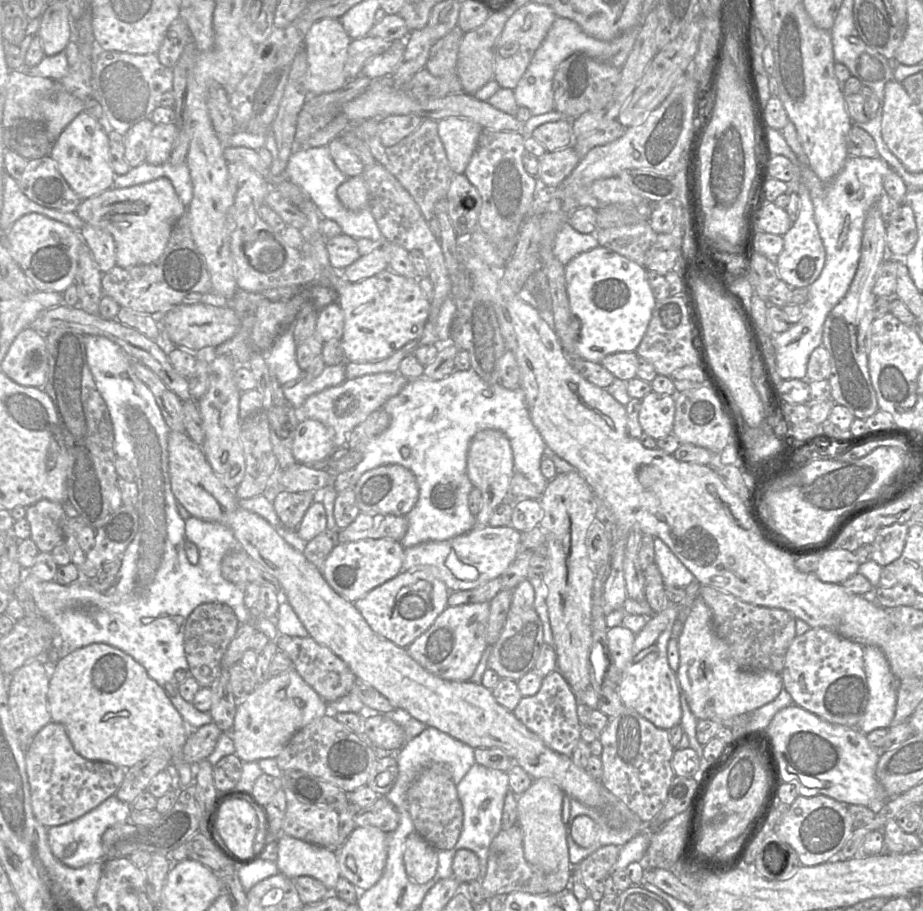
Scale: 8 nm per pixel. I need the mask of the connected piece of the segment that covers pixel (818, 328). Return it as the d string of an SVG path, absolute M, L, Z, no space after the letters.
M848 156L841 171L830 182L822 182L810 167L799 165L800 182L809 190L826 258L821 274L807 287L808 301L800 305L801 319L787 331L770 335L776 353L776 372L783 380L806 378L810 354L822 345L825 319L846 295L855 276L866 214L884 193L882 180L890 170L893 169L879 156Z

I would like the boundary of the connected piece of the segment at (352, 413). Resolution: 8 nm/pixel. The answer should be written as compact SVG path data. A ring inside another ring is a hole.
M396 373L368 374L354 379L346 379L342 384L327 388L309 396L298 410L302 418L317 420L334 432L335 448L347 444L349 434L374 411L382 408L392 397L399 394L409 382L407 378Z

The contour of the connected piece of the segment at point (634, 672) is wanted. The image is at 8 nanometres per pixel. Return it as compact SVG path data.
M671 603L668 608L649 617L646 625L636 634L630 661L622 672L618 693L625 707L634 709L642 717L660 729L669 730L679 725L682 718L680 702L681 689L676 673L670 668L667 657L668 642L679 613L679 605Z

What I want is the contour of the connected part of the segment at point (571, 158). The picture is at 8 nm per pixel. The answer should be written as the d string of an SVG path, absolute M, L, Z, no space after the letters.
M573 147L546 152L538 159L536 178L543 186L555 187L571 174L581 160Z

